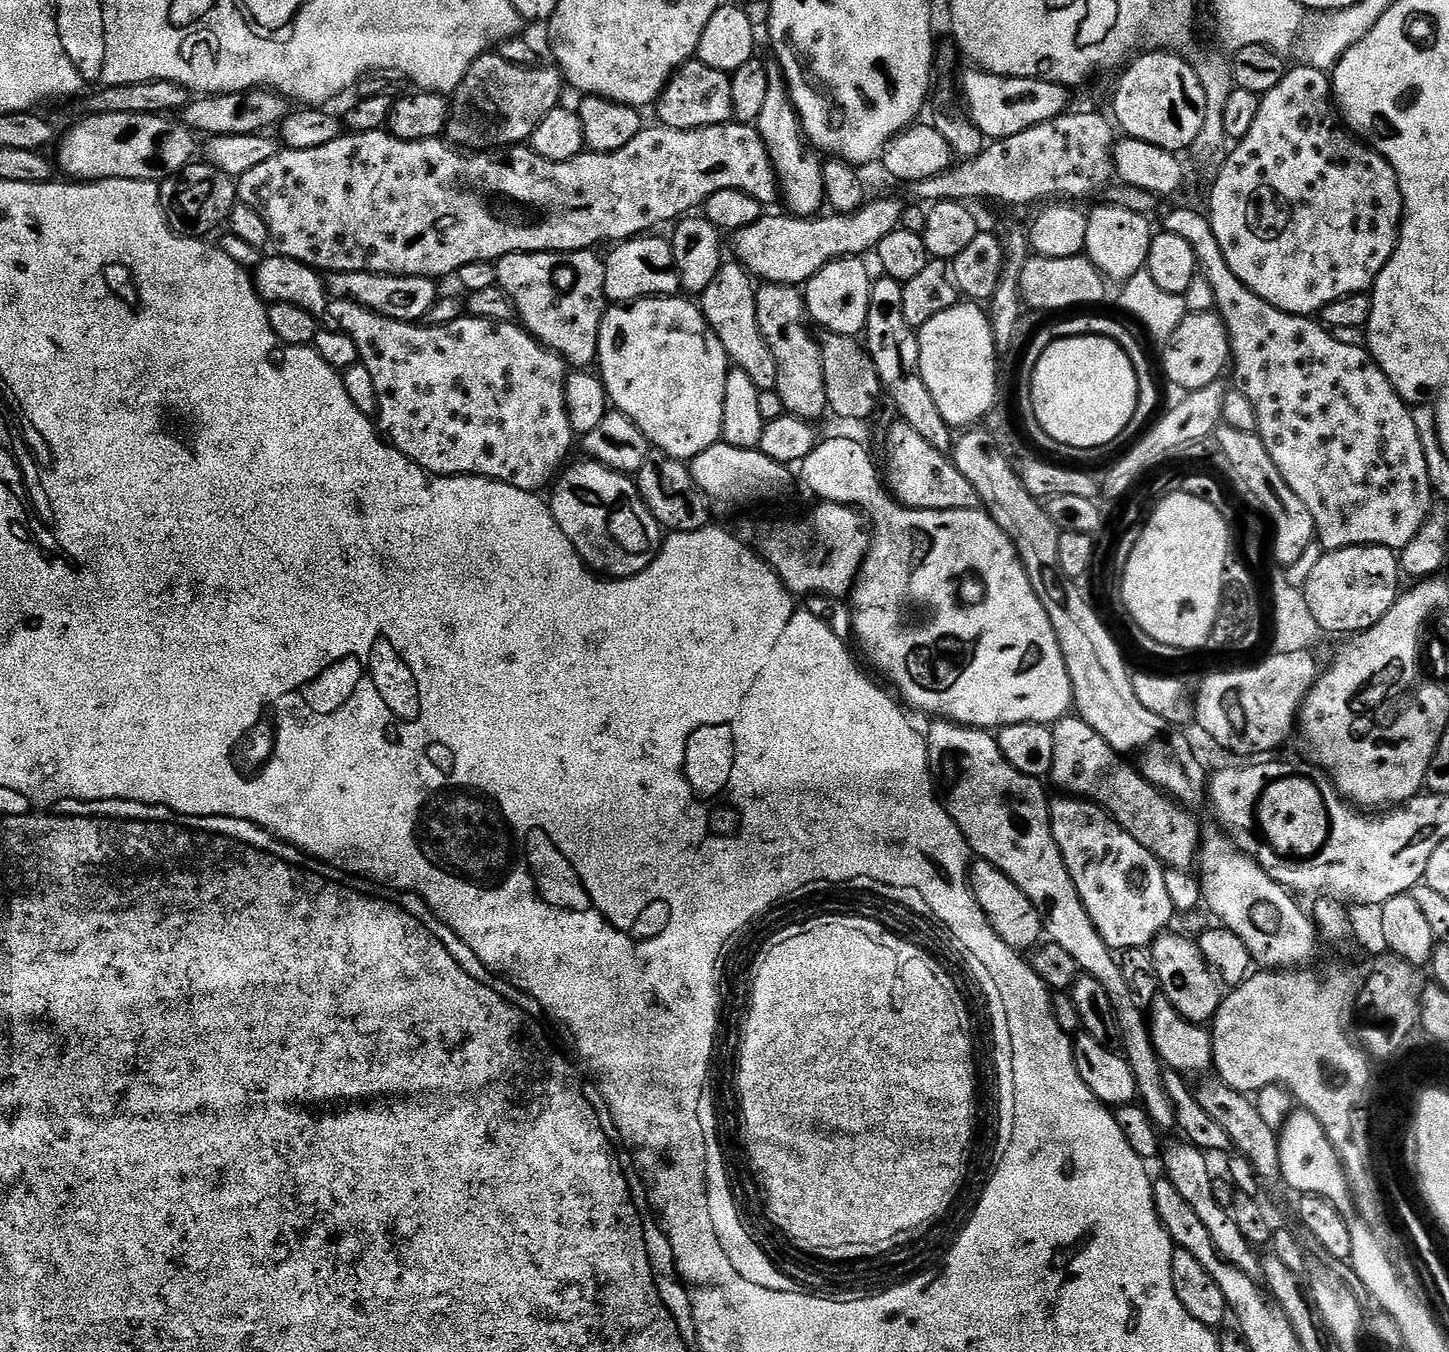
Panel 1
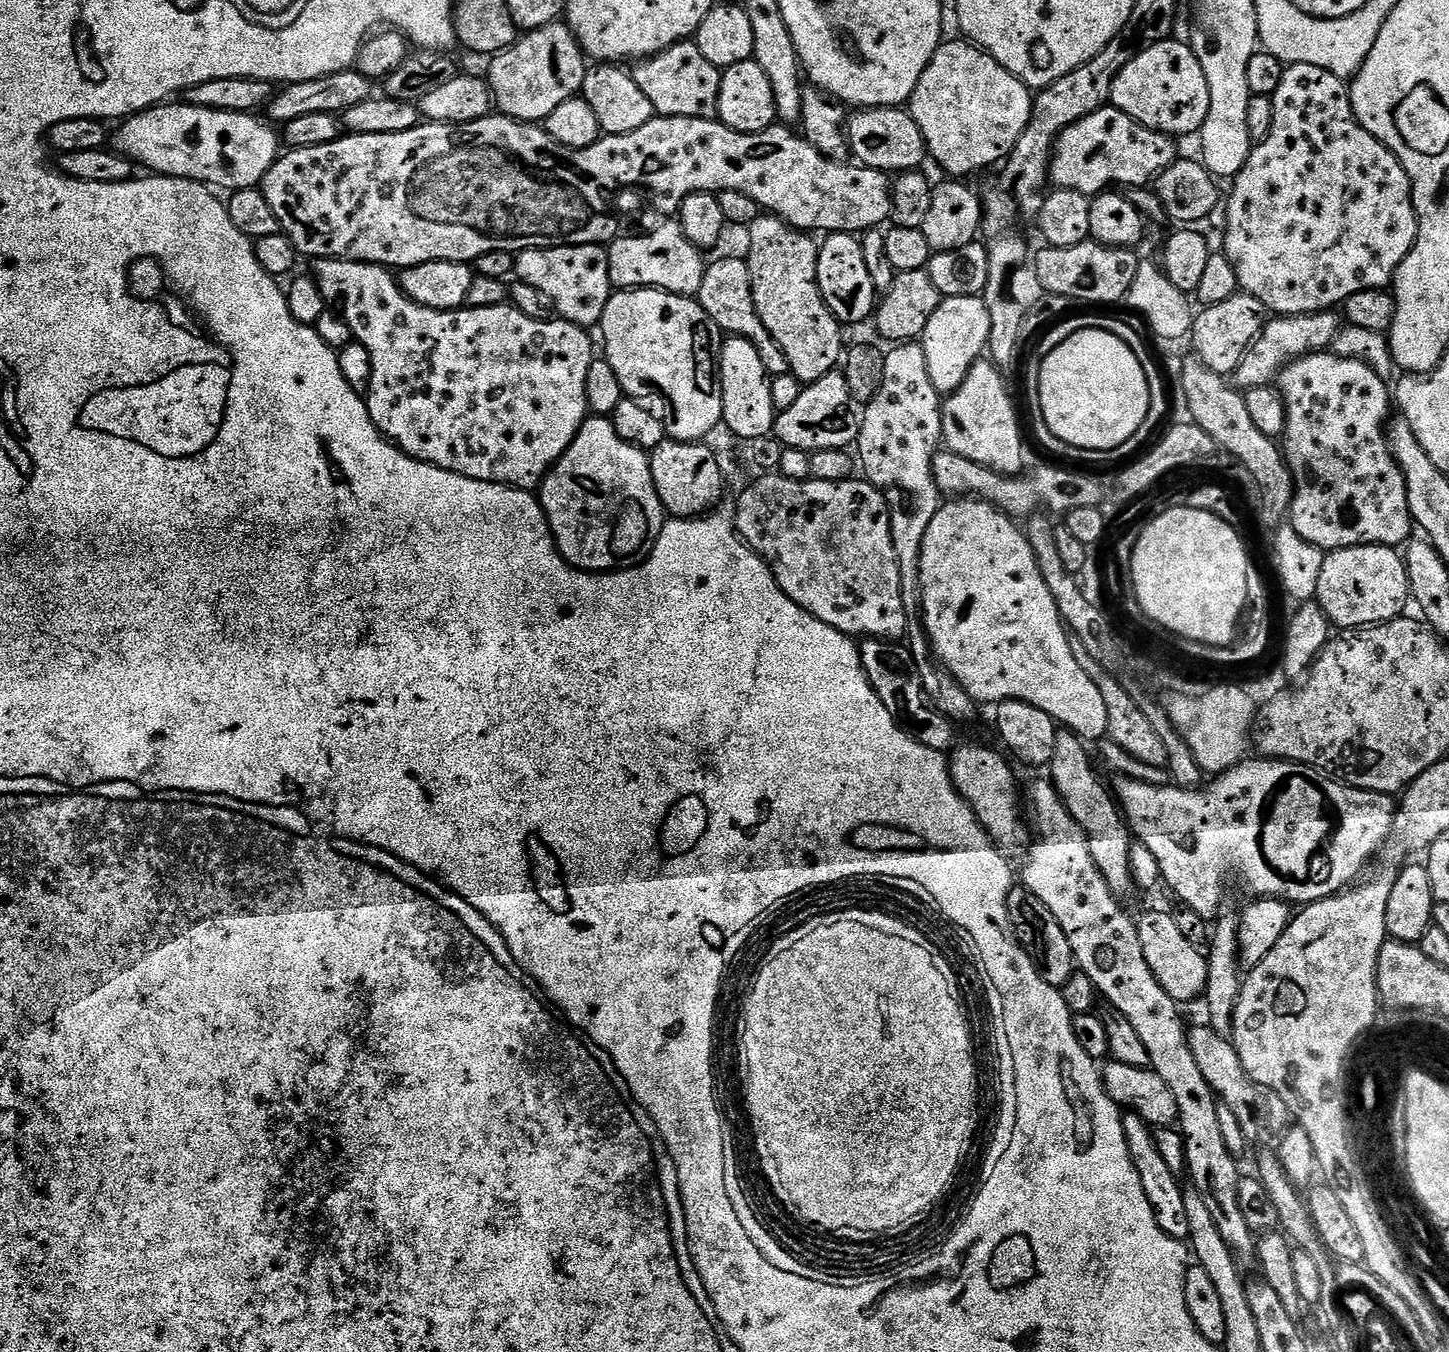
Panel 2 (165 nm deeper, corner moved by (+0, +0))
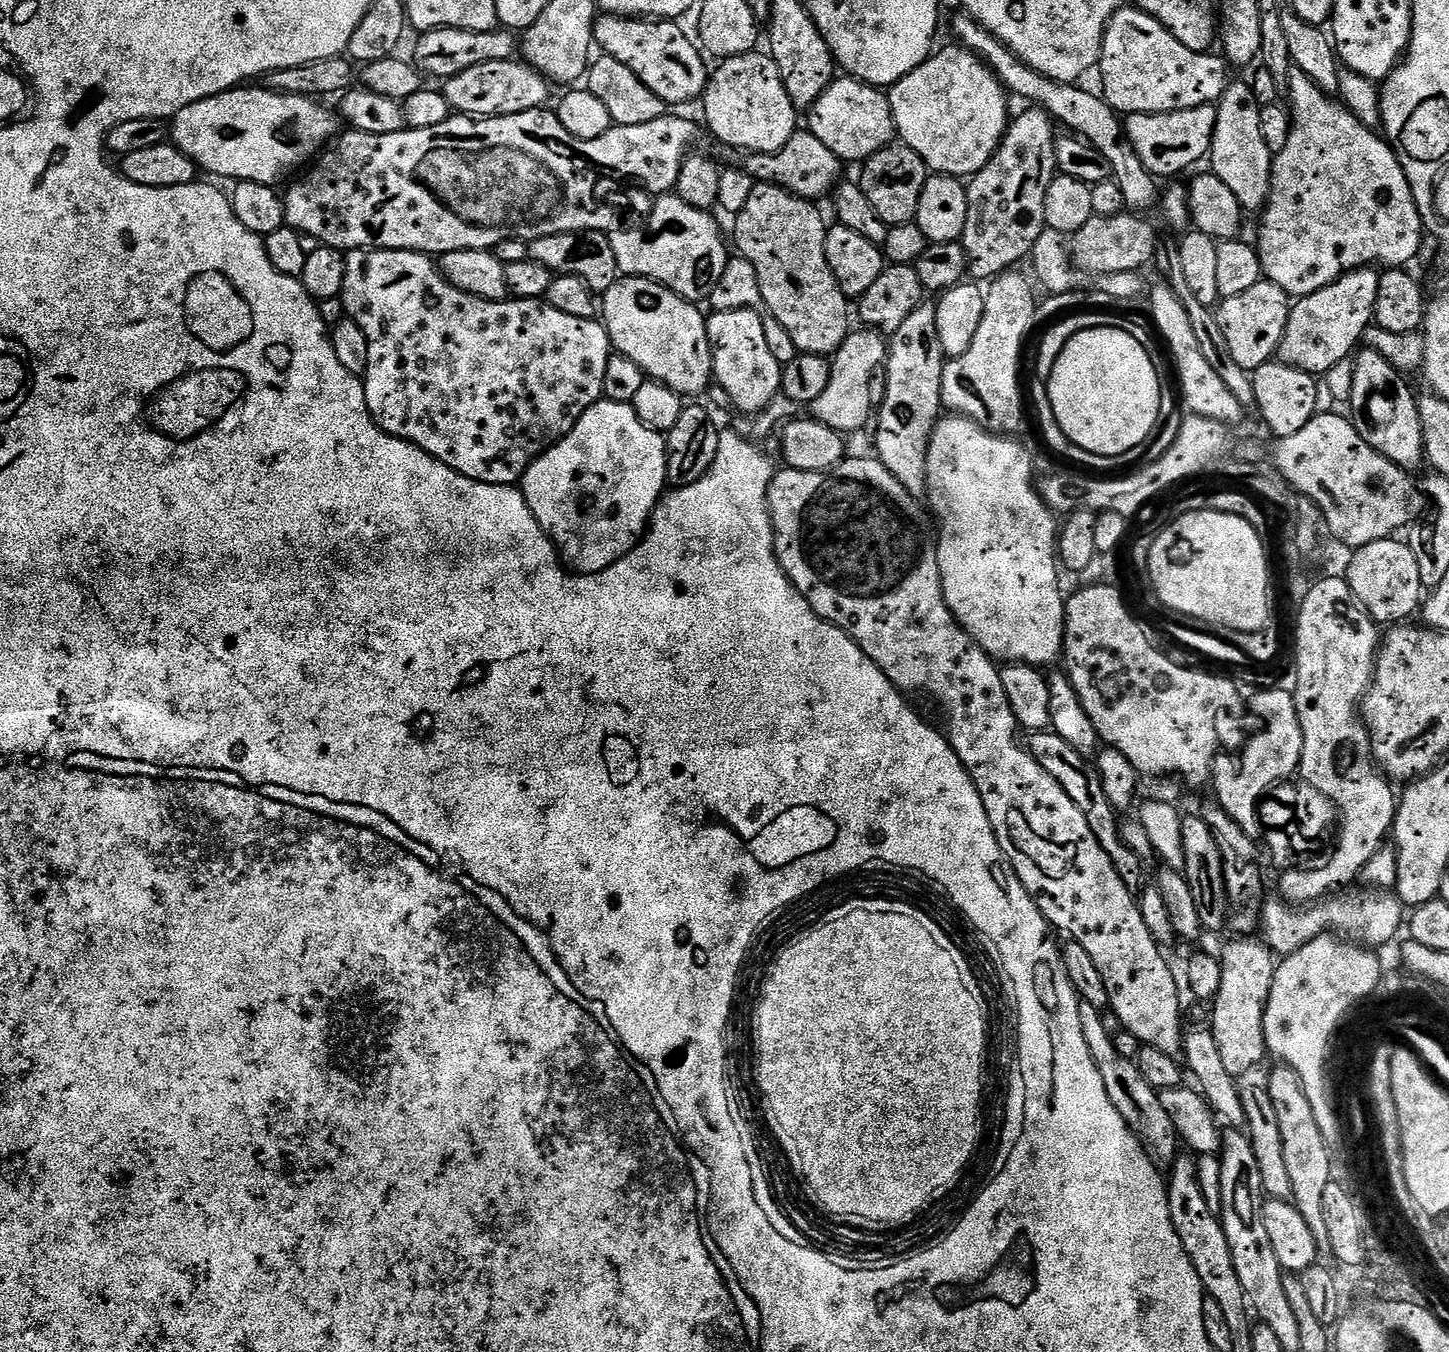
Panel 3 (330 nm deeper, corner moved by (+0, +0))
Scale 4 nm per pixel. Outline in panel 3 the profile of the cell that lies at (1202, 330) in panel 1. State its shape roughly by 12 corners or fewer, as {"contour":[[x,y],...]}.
{"contour":[[1265,279],[1214,312],[1246,373],[1279,353],[1290,298]]}

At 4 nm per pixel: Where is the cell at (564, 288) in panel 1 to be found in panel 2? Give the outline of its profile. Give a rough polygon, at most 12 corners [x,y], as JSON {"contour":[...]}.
{"contour":[[563,244],[514,256],[516,280],[555,315],[599,325],[614,291],[607,247]]}

